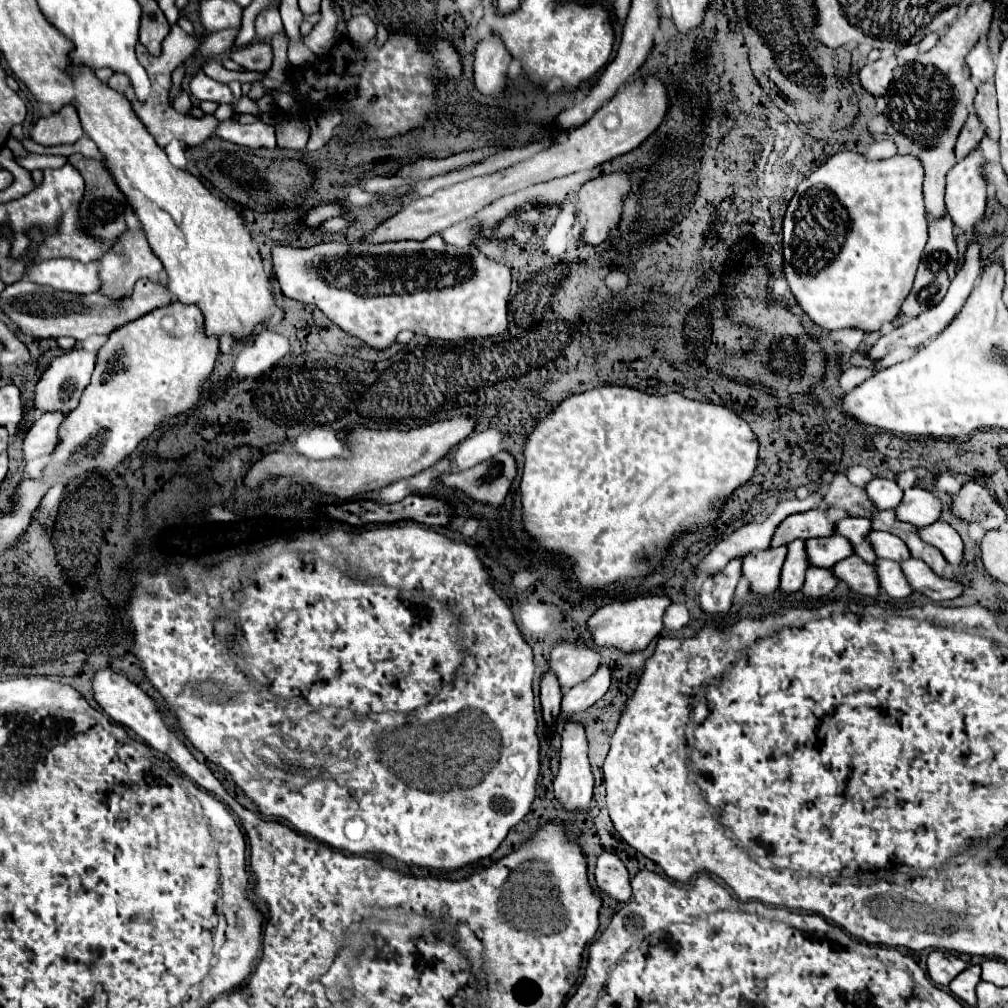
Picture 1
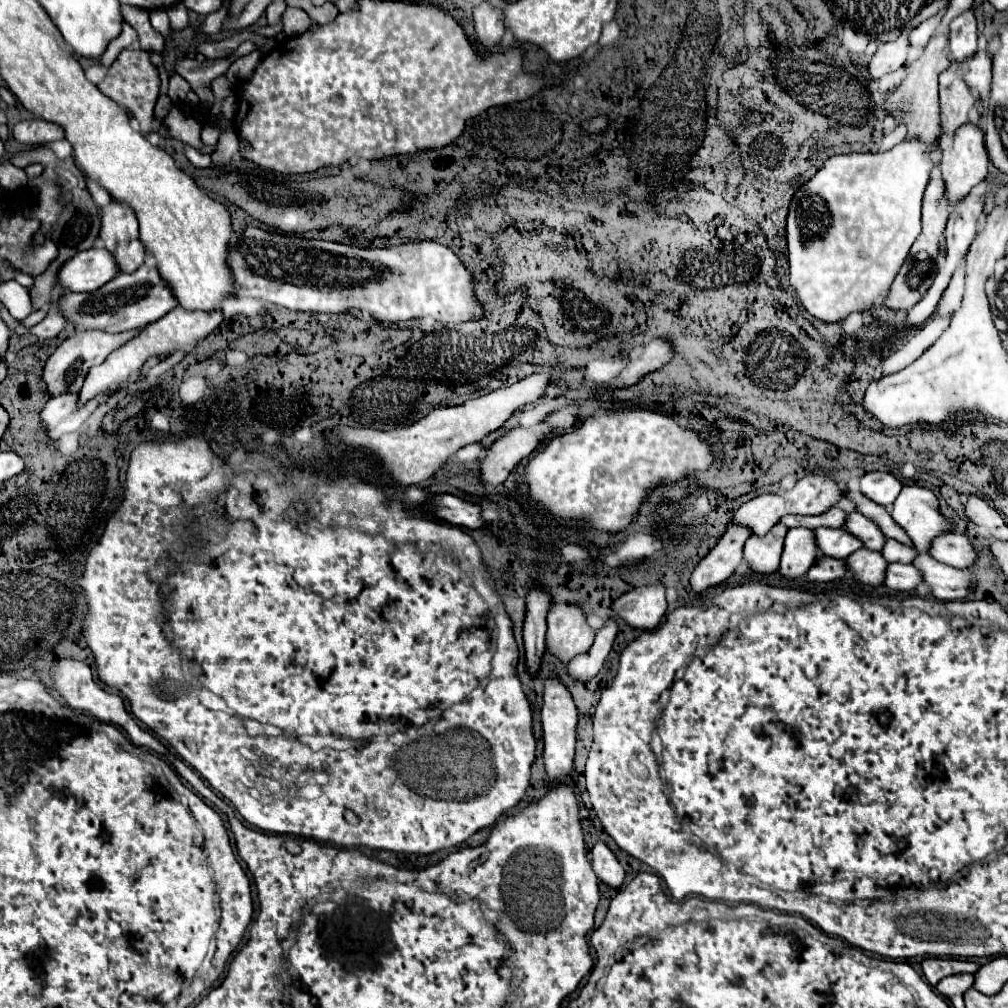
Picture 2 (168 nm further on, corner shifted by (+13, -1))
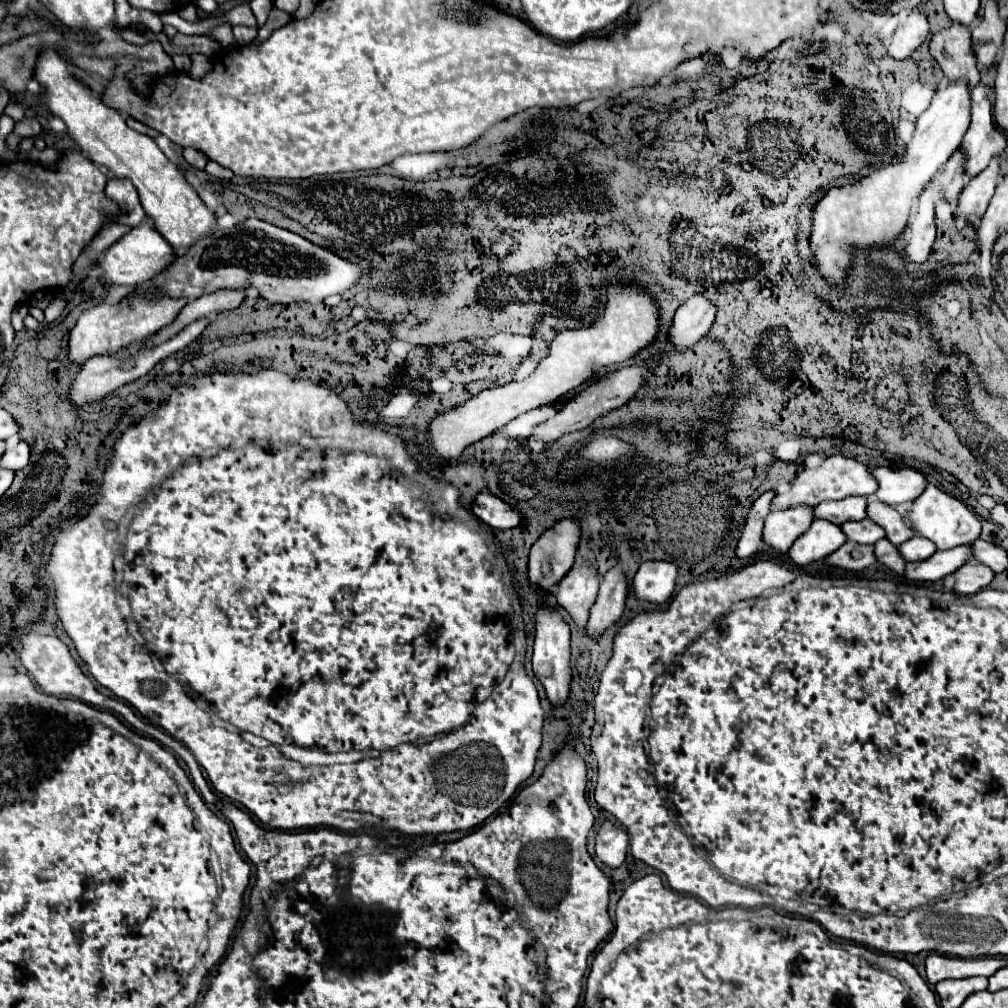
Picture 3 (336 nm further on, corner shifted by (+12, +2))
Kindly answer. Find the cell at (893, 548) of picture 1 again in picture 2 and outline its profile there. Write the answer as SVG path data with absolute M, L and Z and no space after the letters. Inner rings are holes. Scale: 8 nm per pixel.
M886 539L884 547L882 547L882 555L888 563L912 563L914 555L918 555L918 551L894 541L894 539Z

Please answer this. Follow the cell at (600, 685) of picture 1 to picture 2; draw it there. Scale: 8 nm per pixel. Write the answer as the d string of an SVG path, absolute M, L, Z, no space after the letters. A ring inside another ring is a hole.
M610 619L598 633L594 639L592 649L586 655L578 655L568 663L568 675L578 681L578 683L586 683L592 677L596 677L608 657L608 653L612 651L612 643L616 637L618 625L614 619Z

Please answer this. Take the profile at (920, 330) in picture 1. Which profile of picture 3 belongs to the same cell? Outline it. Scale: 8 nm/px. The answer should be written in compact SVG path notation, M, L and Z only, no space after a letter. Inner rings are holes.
M995 156L989 162L989 166L963 188L963 192L959 196L957 212L965 220L971 220L973 214L983 216L983 212L987 210L987 204L997 188L997 182L999 182L999 156Z

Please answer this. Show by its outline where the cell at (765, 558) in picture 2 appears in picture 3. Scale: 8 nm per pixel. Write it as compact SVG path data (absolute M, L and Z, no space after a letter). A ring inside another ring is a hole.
M805 504L785 510L773 510L765 520L765 530L763 530L765 544L785 554L793 546L795 538L809 530L811 522L815 520L813 510L815 510L813 506Z

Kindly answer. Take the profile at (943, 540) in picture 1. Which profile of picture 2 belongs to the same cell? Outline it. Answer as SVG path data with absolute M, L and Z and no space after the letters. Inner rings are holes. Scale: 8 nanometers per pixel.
M944 533L944 535L934 537L928 553L940 563L956 567L956 569L966 569L976 559L968 537L958 535L958 533Z

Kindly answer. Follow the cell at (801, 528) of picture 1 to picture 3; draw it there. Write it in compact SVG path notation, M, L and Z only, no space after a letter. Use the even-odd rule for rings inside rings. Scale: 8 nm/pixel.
M847 496L845 500L829 500L815 508L815 518L825 518L837 524L847 520L867 518L867 496Z

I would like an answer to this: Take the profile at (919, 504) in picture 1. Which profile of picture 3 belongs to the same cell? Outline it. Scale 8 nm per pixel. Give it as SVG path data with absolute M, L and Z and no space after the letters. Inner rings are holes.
M929 484L925 488L923 496L919 496L919 500L913 502L913 508L909 510L907 518L909 518L911 528L919 536L925 536L935 542L937 550L949 550L959 544L969 544L969 542L977 540L981 534L981 518L973 510L969 510L961 500L945 494L943 490L935 488L933 484Z

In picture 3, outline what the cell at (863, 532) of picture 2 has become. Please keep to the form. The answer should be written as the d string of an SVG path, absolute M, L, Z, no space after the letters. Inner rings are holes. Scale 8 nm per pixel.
M869 496L869 506L867 506L867 516L871 520L875 520L879 526L885 528L887 538L899 546L905 540L909 540L911 536L915 536L913 528L909 526L909 522L905 522L905 518L889 504L879 502L875 496Z

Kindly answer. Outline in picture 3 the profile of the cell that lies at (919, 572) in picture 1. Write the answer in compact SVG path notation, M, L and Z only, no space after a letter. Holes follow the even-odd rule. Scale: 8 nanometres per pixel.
M971 560L963 568L959 568L959 572L955 572L953 576L957 578L957 584L955 584L957 594L975 594L991 584L991 580L995 578L995 572L985 564Z

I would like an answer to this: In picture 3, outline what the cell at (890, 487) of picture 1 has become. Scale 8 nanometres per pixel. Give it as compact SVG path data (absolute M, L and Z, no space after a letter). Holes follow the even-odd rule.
M881 466L873 470L873 476L879 480L879 490L875 496L885 504L901 504L911 502L923 494L927 488L927 480L921 472L913 468L887 468Z

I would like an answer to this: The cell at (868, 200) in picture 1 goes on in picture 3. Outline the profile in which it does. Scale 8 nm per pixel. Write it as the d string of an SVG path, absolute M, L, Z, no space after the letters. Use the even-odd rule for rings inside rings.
M963 78L949 80L945 88L935 92L931 106L917 118L917 130L913 134L913 140L907 144L903 160L873 170L873 174L867 178L847 182L845 186L835 186L825 192L813 212L813 230L809 236L809 244L829 284L843 286L843 278L849 274L851 268L853 248L889 244L907 228L911 210L923 186L937 172L941 162L947 162L949 156L961 146L969 124L969 82Z

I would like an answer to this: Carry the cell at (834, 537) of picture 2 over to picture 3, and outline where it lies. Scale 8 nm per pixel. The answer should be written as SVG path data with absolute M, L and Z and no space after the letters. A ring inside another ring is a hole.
M869 518L859 520L859 522L857 520L845 522L841 528L847 534L847 540L859 542L859 544L875 544L877 540L885 538L885 530Z

